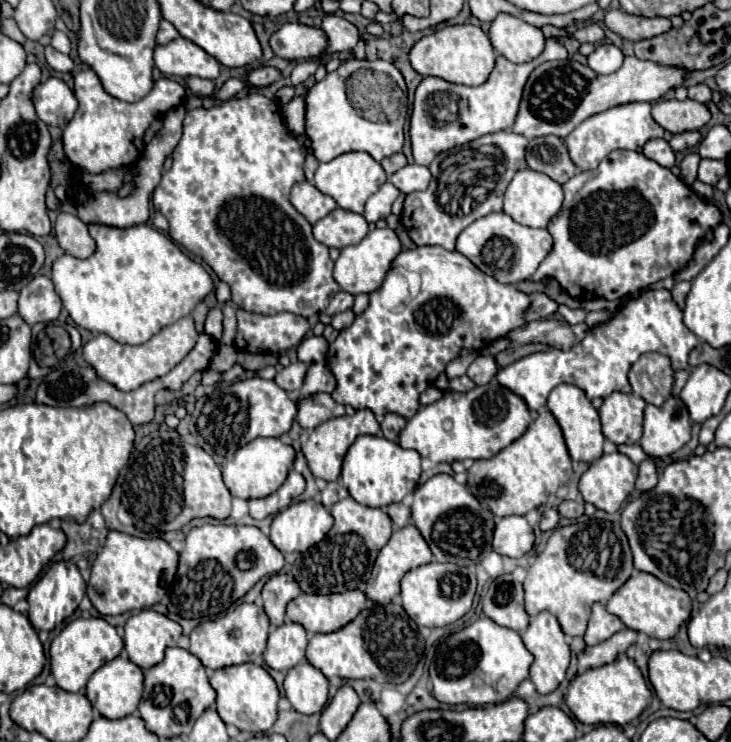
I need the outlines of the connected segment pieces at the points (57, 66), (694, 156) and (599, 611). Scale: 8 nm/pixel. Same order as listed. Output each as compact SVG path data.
M45 46L45 58L47 58L47 64L53 68L53 70L57 70L57 72L71 72L73 70L73 60L71 60L71 56L67 56L67 54L61 54L61 52L57 52L53 46Z
M687 152L685 158L681 160L681 164L679 164L681 174L679 176L681 176L681 180L687 186L691 186L697 180L697 166L699 166L699 162L701 162L701 156L697 152Z
M597 602L597 604L593 606L591 618L589 618L589 628L587 628L587 632L585 632L585 644L587 644L587 646L595 646L595 644L611 638L611 636L613 636L615 632L619 632L621 628L625 628L623 622L621 622L617 616L609 614L609 612L605 610L605 606Z

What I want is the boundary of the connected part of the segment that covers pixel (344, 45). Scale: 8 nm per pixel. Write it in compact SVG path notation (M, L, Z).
M327 14L323 18L323 32L327 34L327 48L320 58L351 50L359 40L359 30L349 20L335 14Z

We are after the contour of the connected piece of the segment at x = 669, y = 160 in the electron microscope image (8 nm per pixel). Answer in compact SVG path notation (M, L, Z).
M655 138L655 140L649 140L645 146L643 146L643 154L651 160L655 160L657 164L665 166L665 168L671 168L675 164L675 154L673 150L669 148L667 140L663 138Z

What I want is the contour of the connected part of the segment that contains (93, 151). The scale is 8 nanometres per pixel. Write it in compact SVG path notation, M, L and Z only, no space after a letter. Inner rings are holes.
M89 68L75 76L75 96L79 100L79 108L63 130L63 150L75 168L85 168L97 174L109 168L133 164L143 150L143 132L157 118L157 114L165 114L179 106L185 98L185 88L173 78L159 78L153 82L147 96L127 104L109 96L99 76Z

